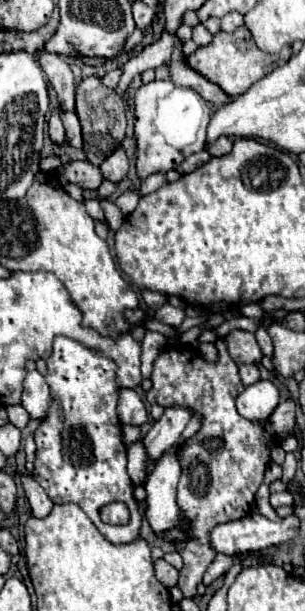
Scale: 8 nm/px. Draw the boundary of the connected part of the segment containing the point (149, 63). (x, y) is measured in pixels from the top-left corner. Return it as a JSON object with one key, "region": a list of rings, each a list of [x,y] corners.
{"region":[[[163,32],[161,40],[157,40],[155,44],[145,46],[141,54],[133,56],[133,58],[123,66],[123,74],[121,74],[121,80],[119,80],[117,88],[115,88],[115,92],[117,92],[119,96],[123,96],[125,90],[127,90],[127,86],[129,86],[129,82],[131,82],[131,78],[133,78],[135,74],[139,74],[139,72],[143,72],[143,70],[147,70],[147,68],[155,68],[155,66],[167,64],[167,62],[169,62],[169,56],[171,56],[171,52],[173,52],[173,40],[177,40],[177,38],[171,36],[171,34],[167,34],[167,32]]]}

